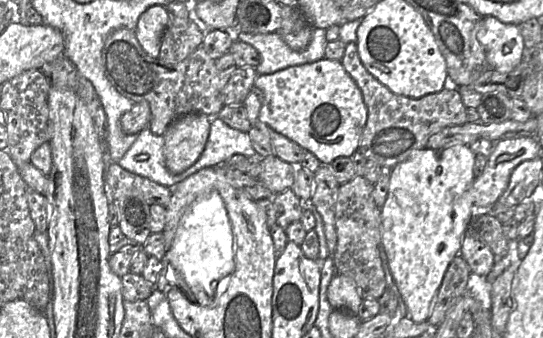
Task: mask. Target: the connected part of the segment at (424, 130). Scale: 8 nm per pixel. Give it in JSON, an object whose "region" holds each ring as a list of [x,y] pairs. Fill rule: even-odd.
{"region":[[[355,42],[346,44],[340,60],[347,73],[362,92],[367,107],[367,121],[357,151],[367,160],[377,161],[382,167],[393,168],[407,160],[415,151],[426,148],[428,139],[440,130],[467,123],[466,107],[456,87],[446,79],[445,88],[421,98],[397,95],[380,83],[362,64]]]}

